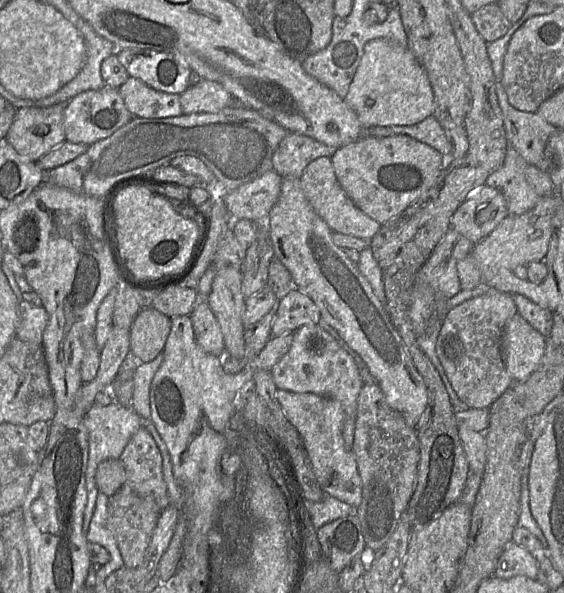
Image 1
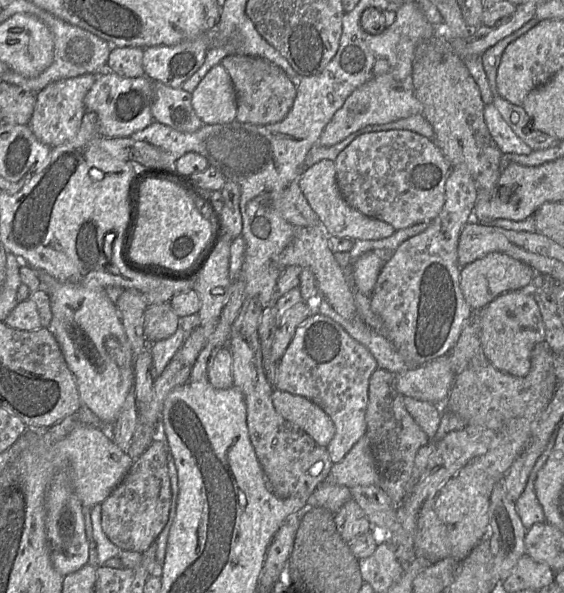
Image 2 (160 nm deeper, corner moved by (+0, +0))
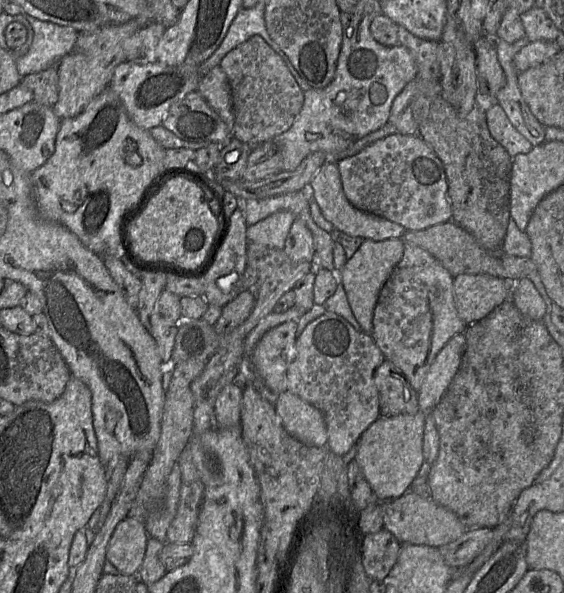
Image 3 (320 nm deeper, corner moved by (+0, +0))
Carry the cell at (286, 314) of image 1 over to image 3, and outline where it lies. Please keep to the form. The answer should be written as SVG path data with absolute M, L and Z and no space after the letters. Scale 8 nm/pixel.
M286 321L267 331L251 355L253 368L275 394L287 390L287 370L295 353L297 322Z

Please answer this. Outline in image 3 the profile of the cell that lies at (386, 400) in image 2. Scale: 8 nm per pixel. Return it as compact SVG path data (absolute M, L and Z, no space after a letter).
M384 360L375 370L374 383L379 394L381 416L414 415L420 410L418 407L417 392L413 390L406 378L390 361Z

